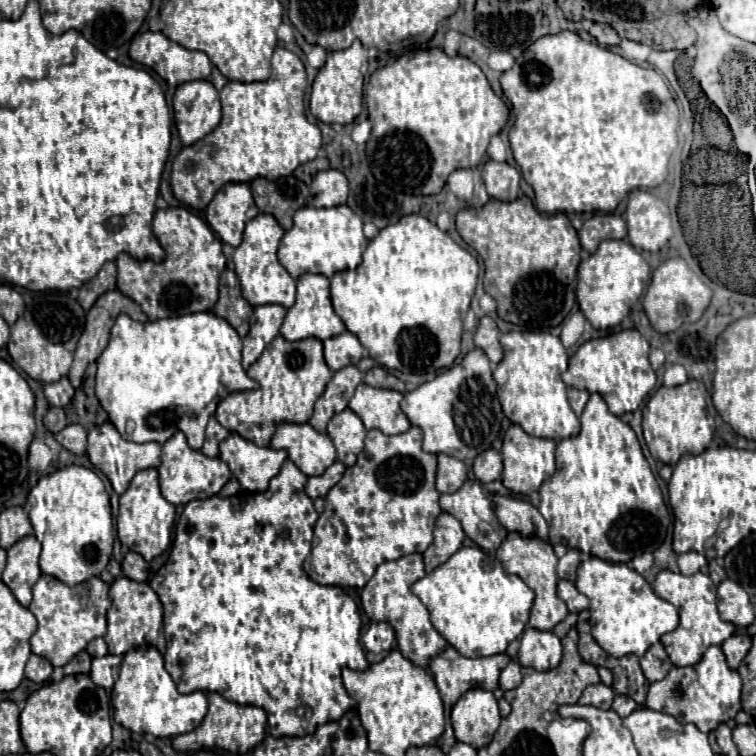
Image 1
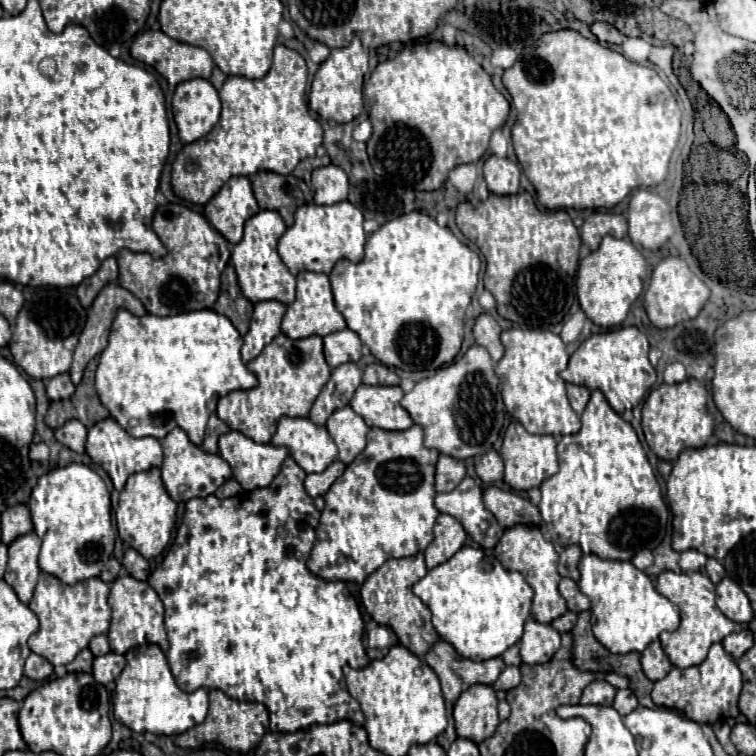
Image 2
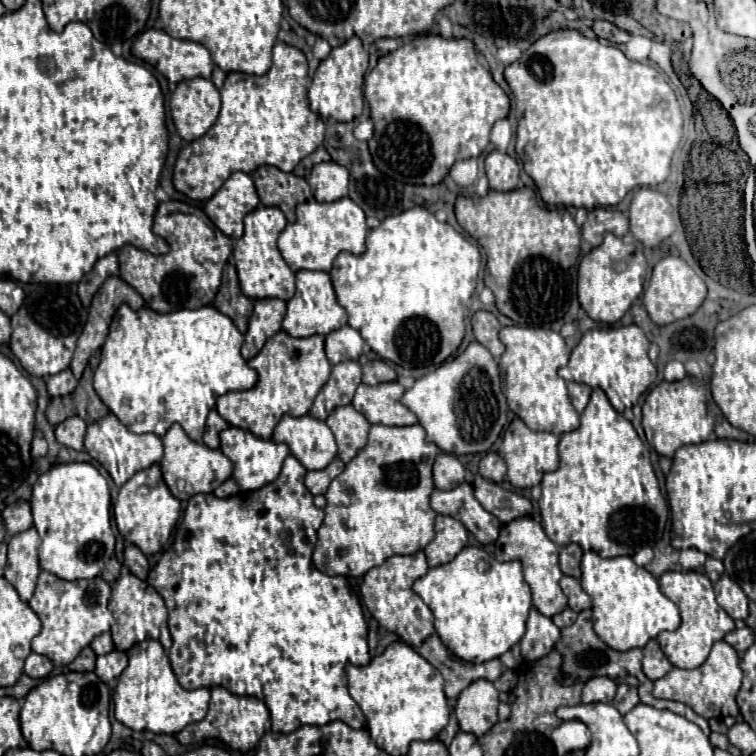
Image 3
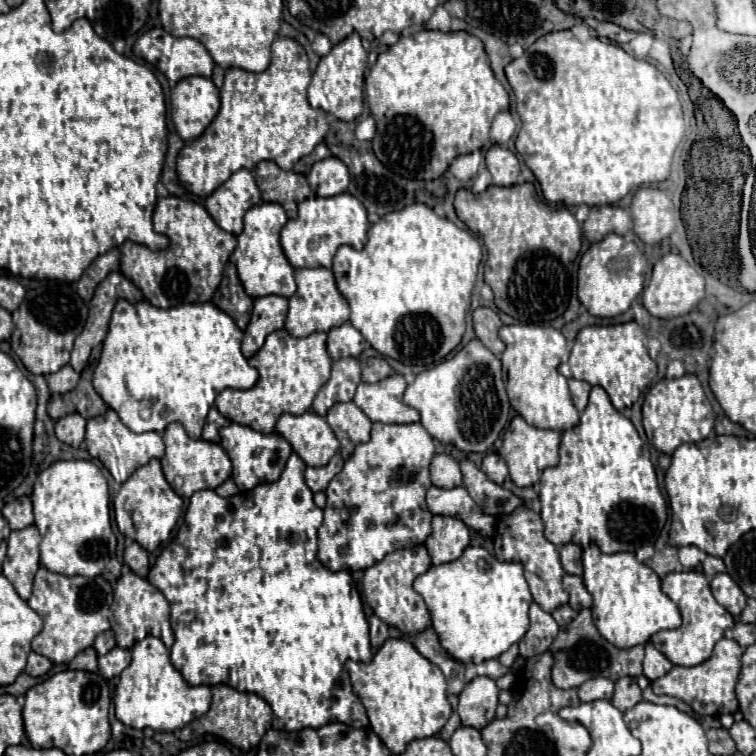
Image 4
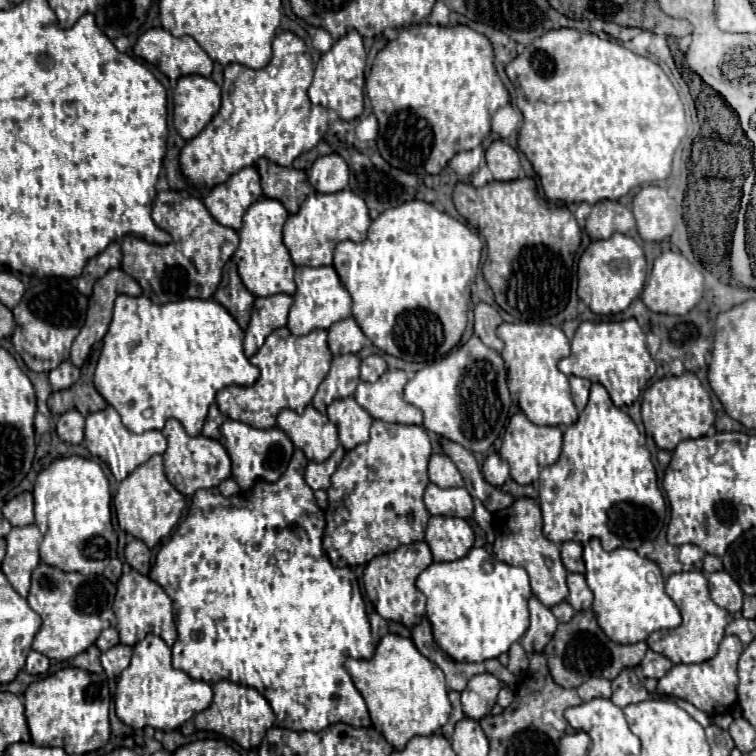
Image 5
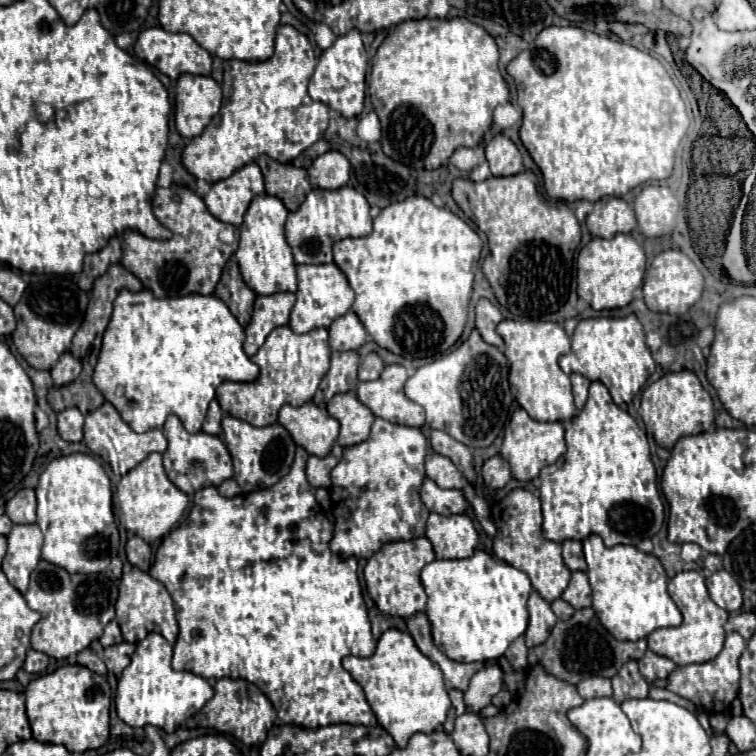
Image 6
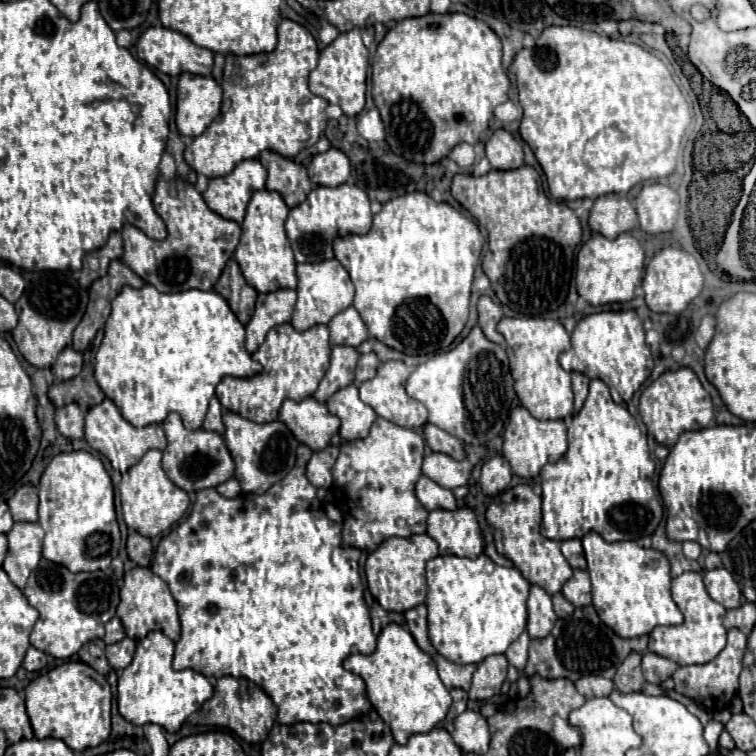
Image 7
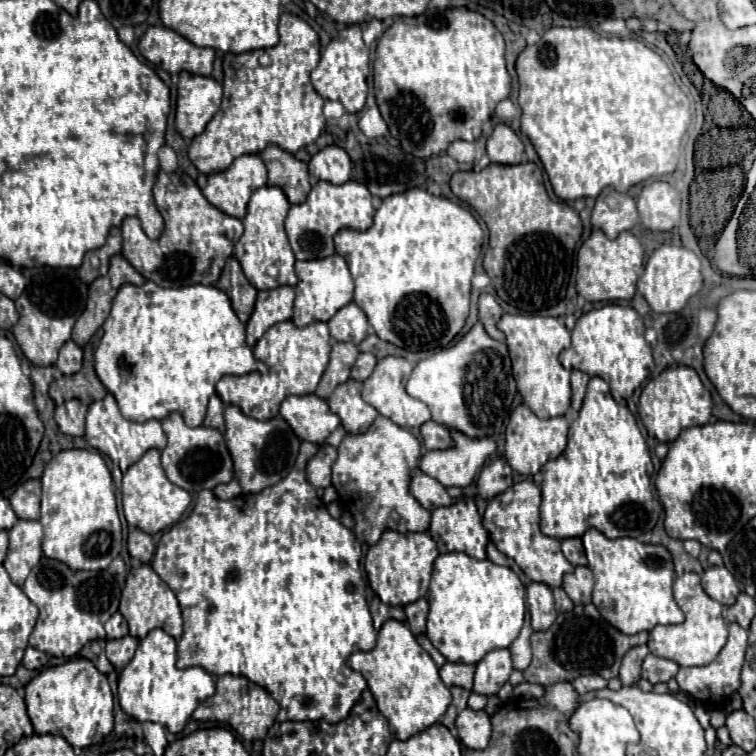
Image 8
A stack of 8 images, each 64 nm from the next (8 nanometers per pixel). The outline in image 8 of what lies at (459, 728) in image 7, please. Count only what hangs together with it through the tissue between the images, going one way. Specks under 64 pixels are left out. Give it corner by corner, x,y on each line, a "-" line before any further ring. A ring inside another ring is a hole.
472,708
462,710
456,718
456,728
460,742
468,748
484,750
490,742
492,724
490,716
484,710
472,710

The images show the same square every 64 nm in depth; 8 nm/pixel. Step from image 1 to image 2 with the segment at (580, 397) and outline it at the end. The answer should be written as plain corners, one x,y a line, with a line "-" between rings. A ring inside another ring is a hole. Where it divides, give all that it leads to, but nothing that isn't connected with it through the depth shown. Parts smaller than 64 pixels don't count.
568,384
568,400
572,404
572,408
582,414
582,410
586,408
588,400
590,400
590,390
586,386
576,386
576,384

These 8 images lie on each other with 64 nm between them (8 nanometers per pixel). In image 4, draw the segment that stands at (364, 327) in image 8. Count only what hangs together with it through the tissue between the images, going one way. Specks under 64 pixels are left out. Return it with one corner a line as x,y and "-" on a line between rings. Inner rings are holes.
344,322
342,326
336,326
328,332
326,344
332,360
340,360
344,356
360,356
366,340
358,328
354,328
350,322

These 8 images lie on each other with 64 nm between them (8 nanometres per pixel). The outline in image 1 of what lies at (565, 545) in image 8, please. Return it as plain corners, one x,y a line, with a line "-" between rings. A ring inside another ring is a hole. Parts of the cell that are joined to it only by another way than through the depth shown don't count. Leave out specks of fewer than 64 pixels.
570,548
570,550
558,560
558,578
564,578
564,580
574,582
574,580
576,580
576,568
578,568
578,564
580,564
580,550

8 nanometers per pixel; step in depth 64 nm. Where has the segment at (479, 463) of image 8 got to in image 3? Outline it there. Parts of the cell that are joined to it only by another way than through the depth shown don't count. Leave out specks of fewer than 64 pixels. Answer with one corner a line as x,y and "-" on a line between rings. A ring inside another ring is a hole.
452,454
436,456
434,466
432,466
432,478
438,490
452,490
460,486
464,482
464,476
466,476
466,470
458,458
454,458

